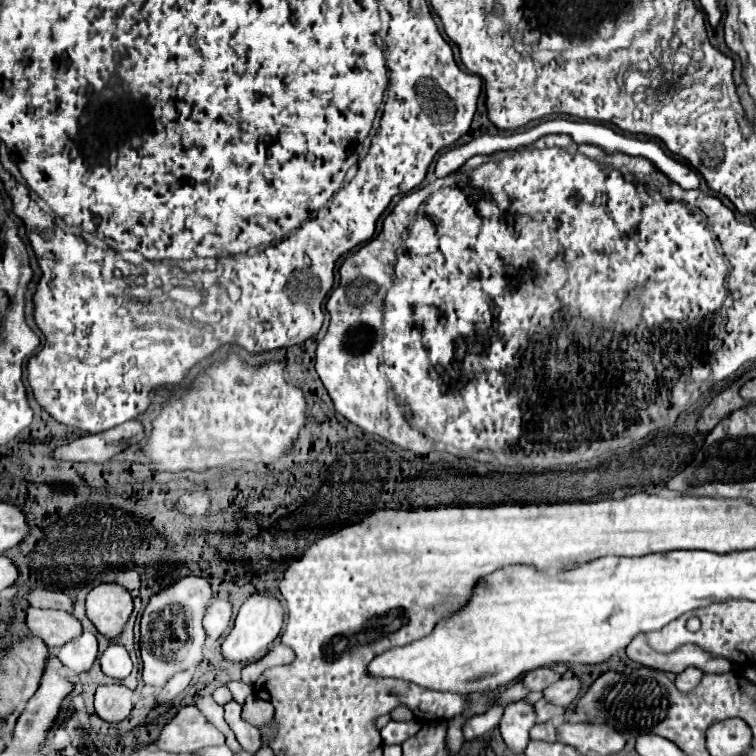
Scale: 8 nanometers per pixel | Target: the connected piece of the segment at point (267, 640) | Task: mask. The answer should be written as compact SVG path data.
M250 595L244 605L240 607L234 627L228 633L228 637L222 643L222 659L230 663L252 663L256 659L262 659L268 653L270 643L278 637L284 621L284 611L280 607L280 601L272 595Z

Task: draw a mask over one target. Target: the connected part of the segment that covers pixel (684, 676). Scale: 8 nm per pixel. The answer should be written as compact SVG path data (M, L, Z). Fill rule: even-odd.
M688 667L686 671L682 671L682 673L676 677L676 687L678 687L678 691L684 691L684 693L694 691L694 689L698 687L698 683L700 683L702 677L704 677L704 673L702 673L700 669Z

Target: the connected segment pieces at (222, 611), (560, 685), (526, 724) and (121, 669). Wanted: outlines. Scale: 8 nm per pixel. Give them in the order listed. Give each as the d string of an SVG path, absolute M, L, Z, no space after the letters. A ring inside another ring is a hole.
M212 599L212 603L204 609L202 615L202 627L206 631L206 637L210 643L214 643L222 633L226 631L232 615L232 605L224 599Z
M562 677L560 681L552 683L552 687L546 687L542 695L544 695L546 701L550 701L554 705L568 707L578 697L578 691L580 691L580 679L576 679L576 677Z
M518 701L518 703L512 703L504 709L504 715L500 719L500 733L508 745L508 749L514 753L514 755L520 755L524 753L524 747L528 745L530 737L530 729L532 725L536 723L534 721L534 709L532 705L524 703L524 701Z
M112 641L108 645L108 649L100 655L100 665L102 665L104 675L108 675L112 679L124 679L132 671L132 659L130 659L126 647L116 641Z

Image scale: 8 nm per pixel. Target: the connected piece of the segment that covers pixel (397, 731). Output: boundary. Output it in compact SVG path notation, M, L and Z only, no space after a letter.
M390 721L382 731L382 741L386 745L394 745L394 743L402 743L406 741L408 737L416 735L420 731L420 723L418 721L408 721L408 723L402 723L402 721Z

